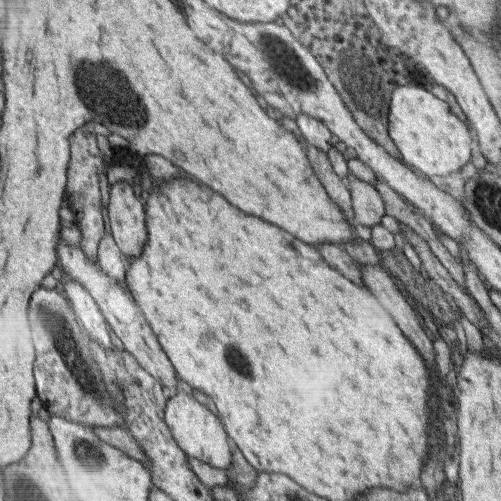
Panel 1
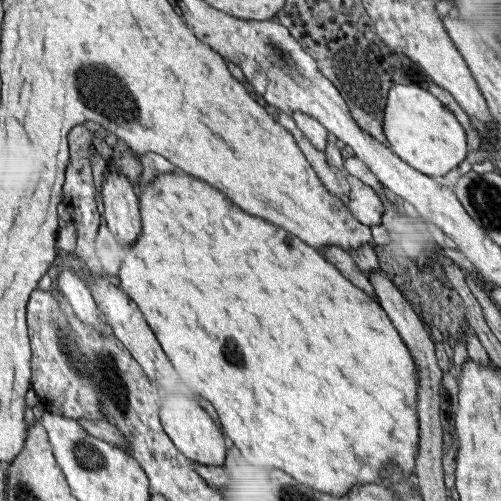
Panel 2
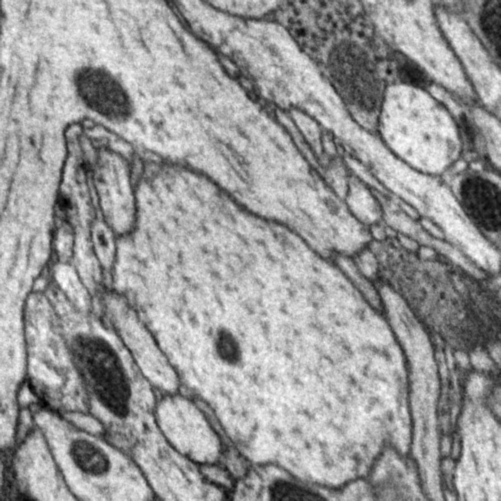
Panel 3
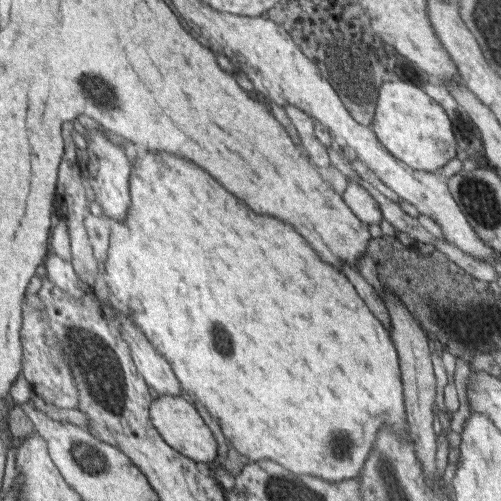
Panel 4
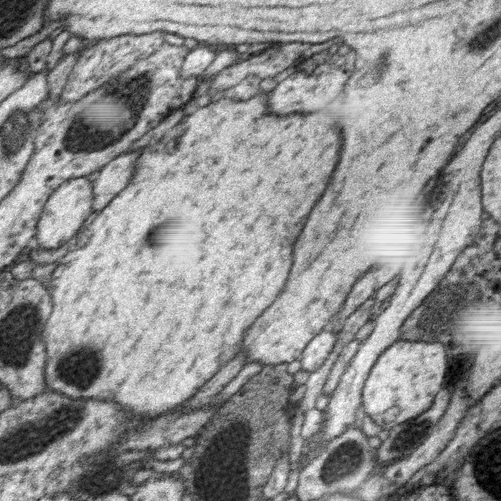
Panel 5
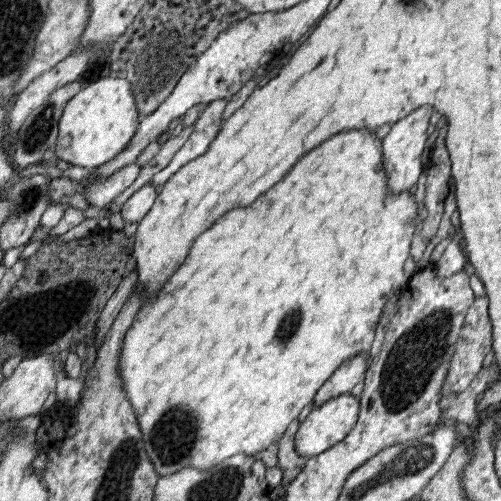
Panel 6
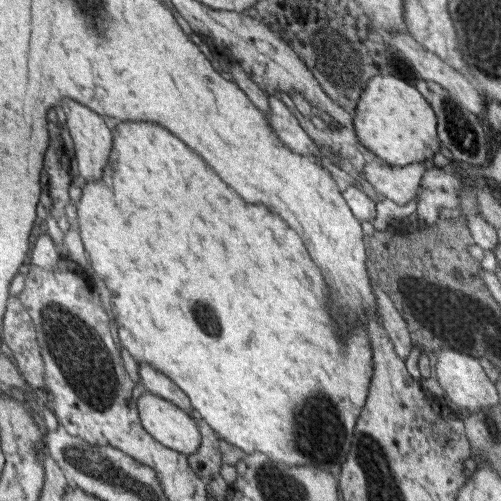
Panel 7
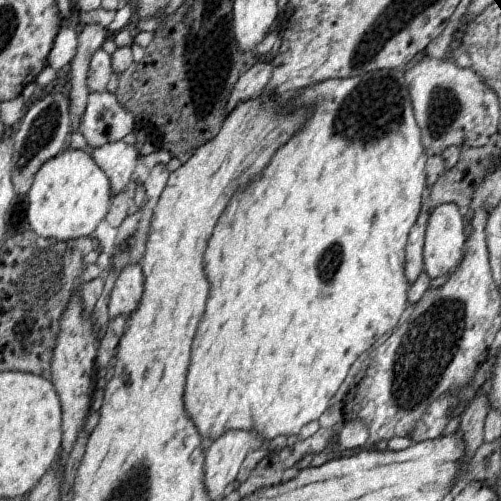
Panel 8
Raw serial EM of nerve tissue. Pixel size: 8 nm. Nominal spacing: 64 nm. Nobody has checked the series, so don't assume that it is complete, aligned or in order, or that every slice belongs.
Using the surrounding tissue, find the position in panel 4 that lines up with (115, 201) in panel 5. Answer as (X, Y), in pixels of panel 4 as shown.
(176, 374)

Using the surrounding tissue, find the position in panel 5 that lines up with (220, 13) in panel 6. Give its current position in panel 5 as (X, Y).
(489, 235)

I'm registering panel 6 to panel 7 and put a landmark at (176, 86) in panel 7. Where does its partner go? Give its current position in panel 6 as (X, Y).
(324, 86)

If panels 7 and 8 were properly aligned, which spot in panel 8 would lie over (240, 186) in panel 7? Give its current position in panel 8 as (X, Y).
(200, 292)

